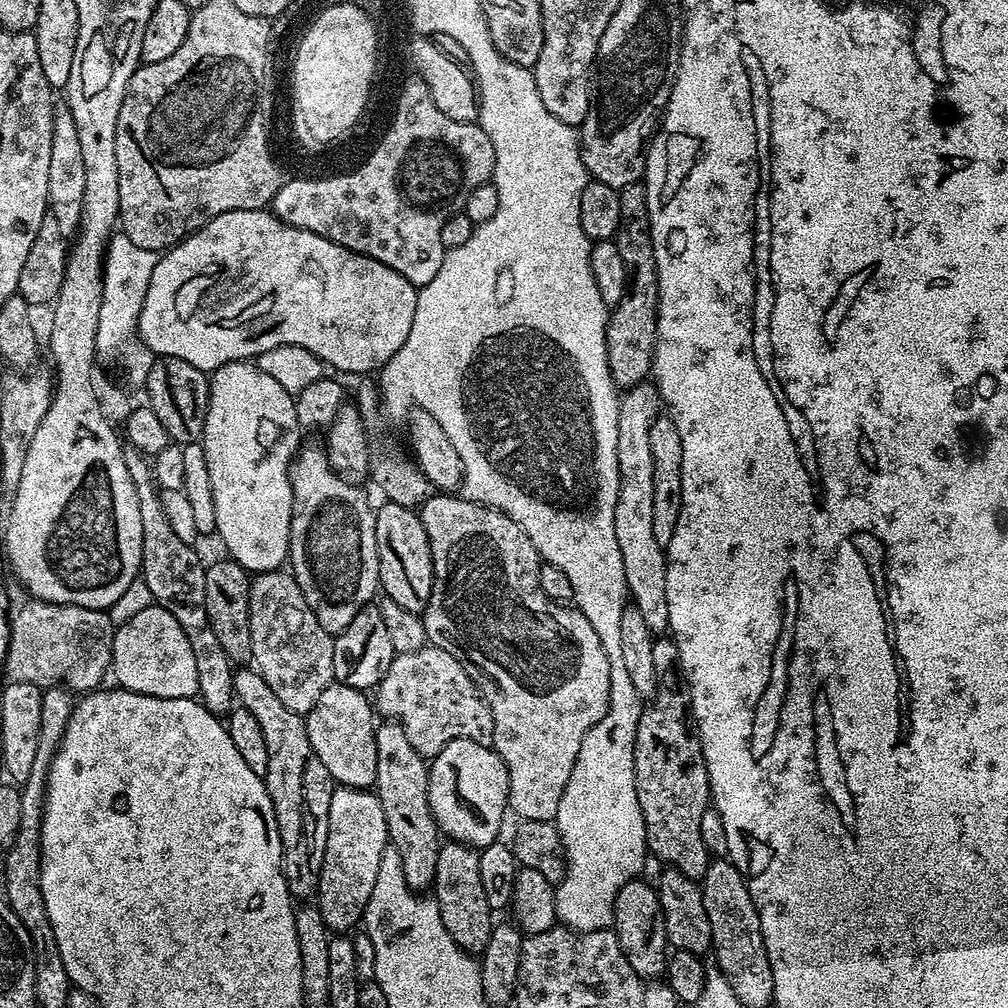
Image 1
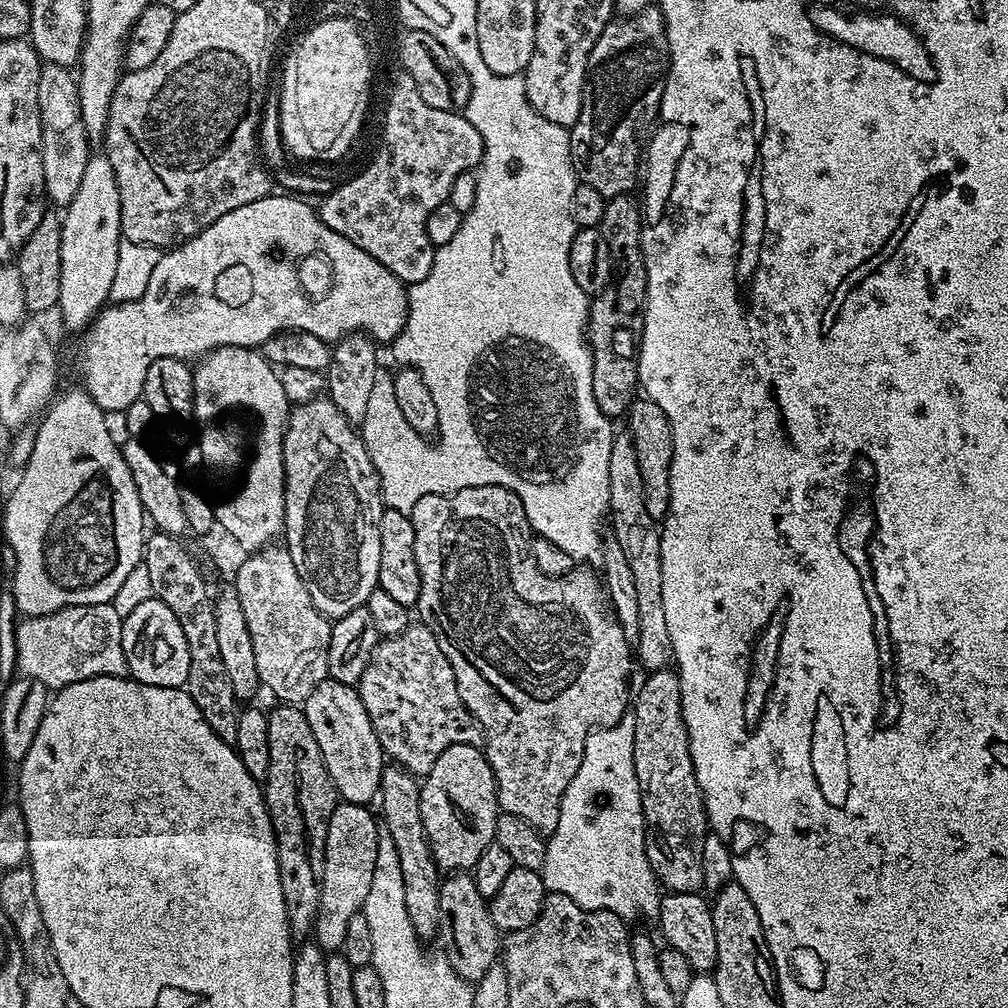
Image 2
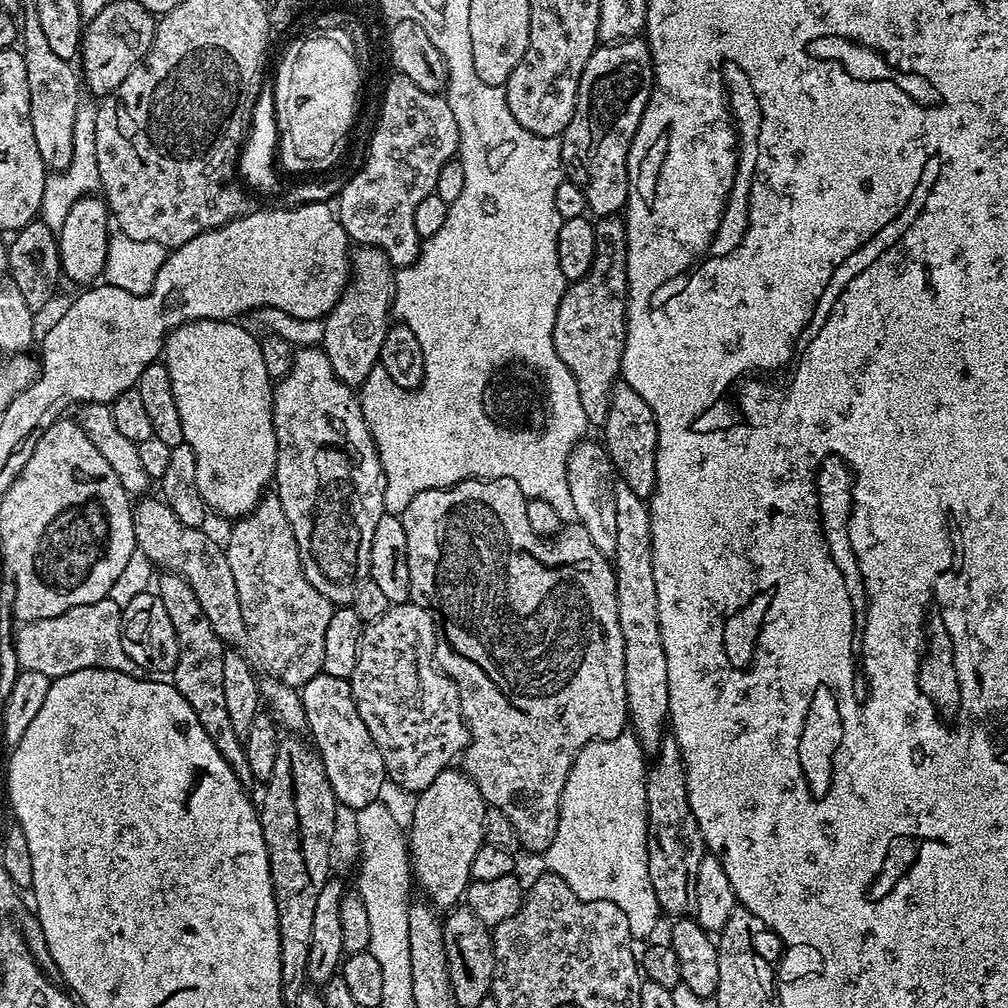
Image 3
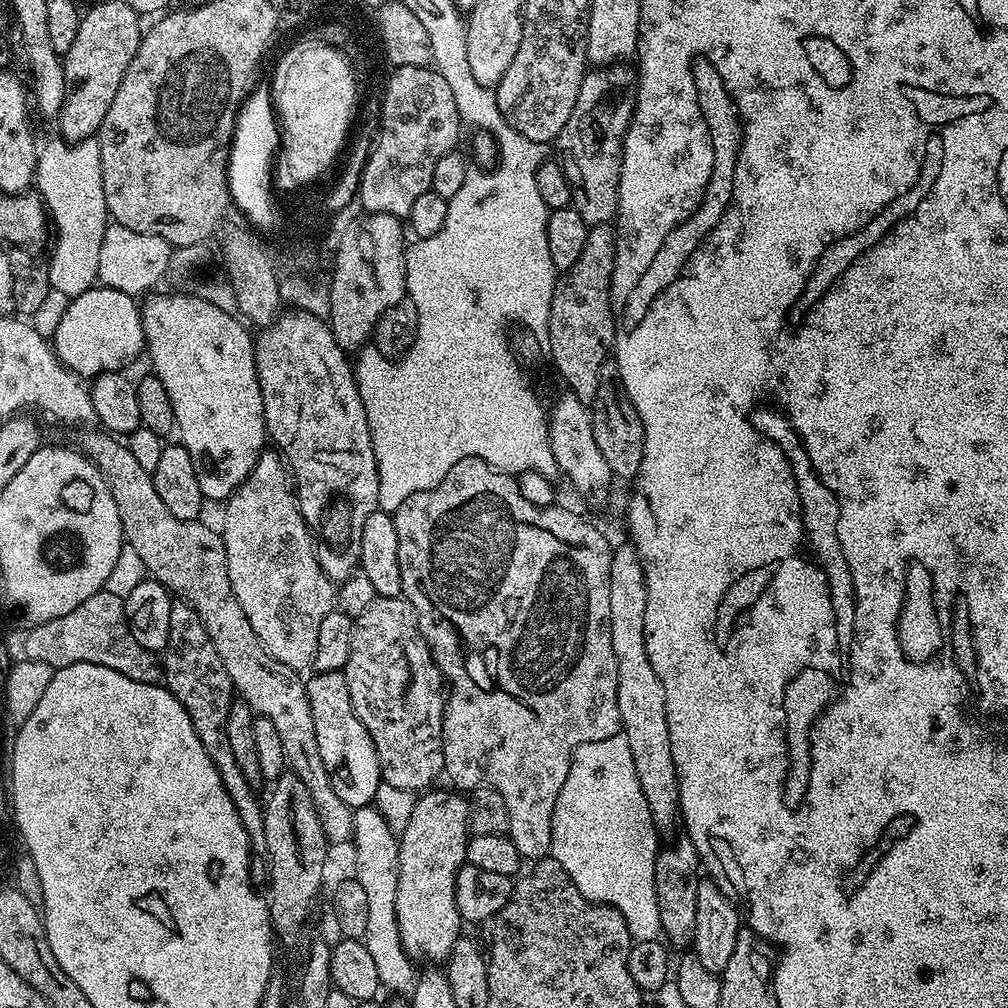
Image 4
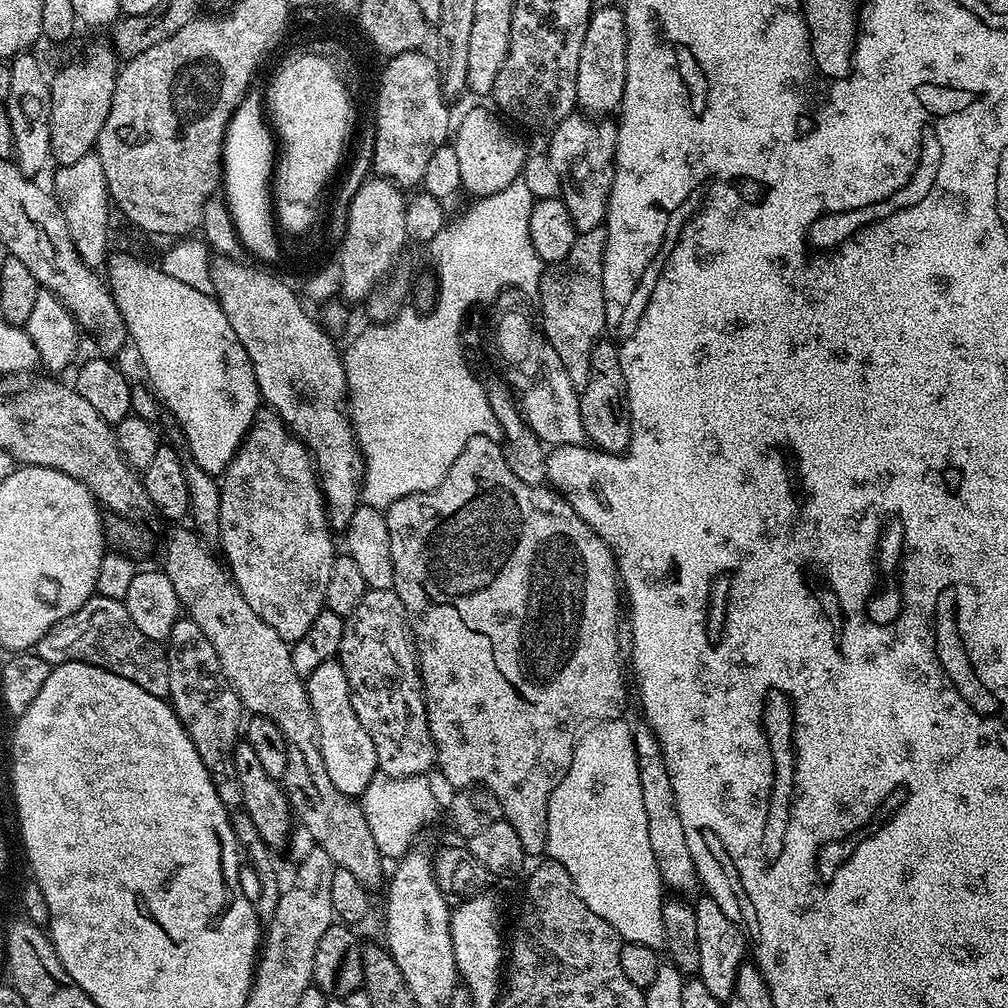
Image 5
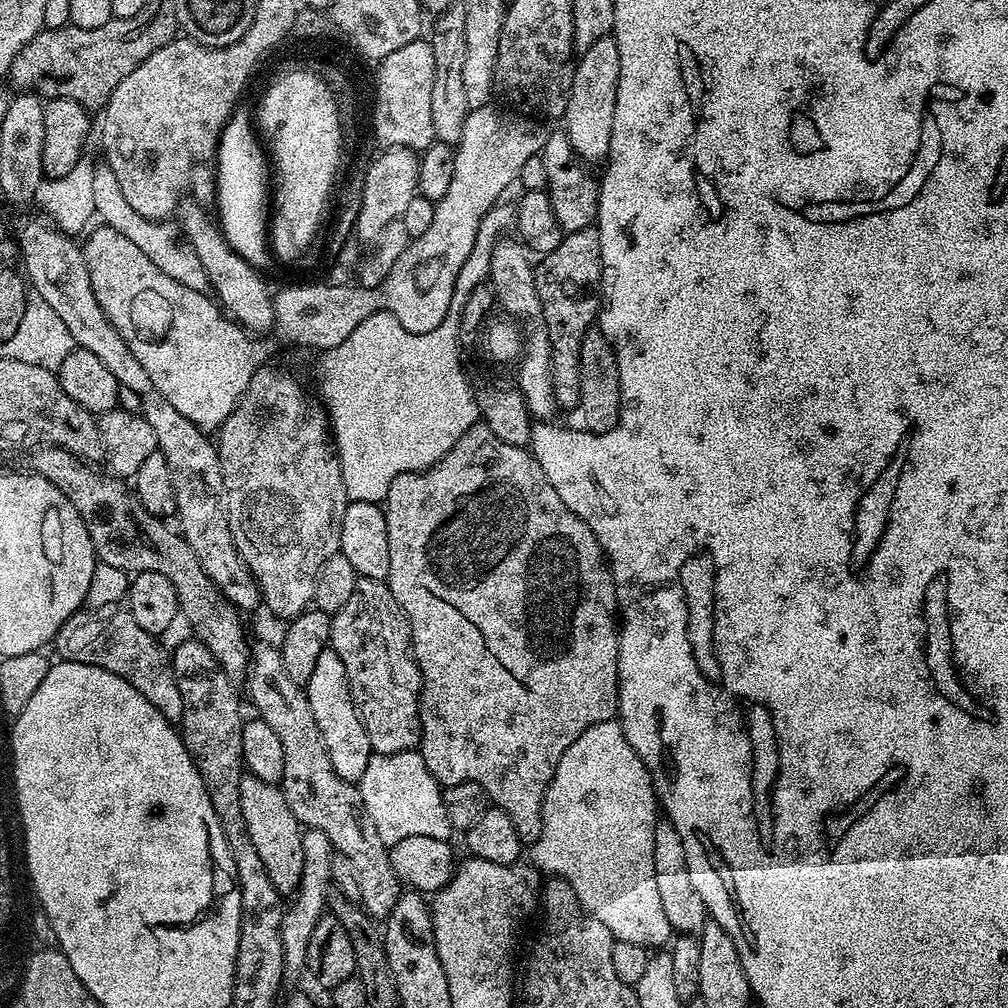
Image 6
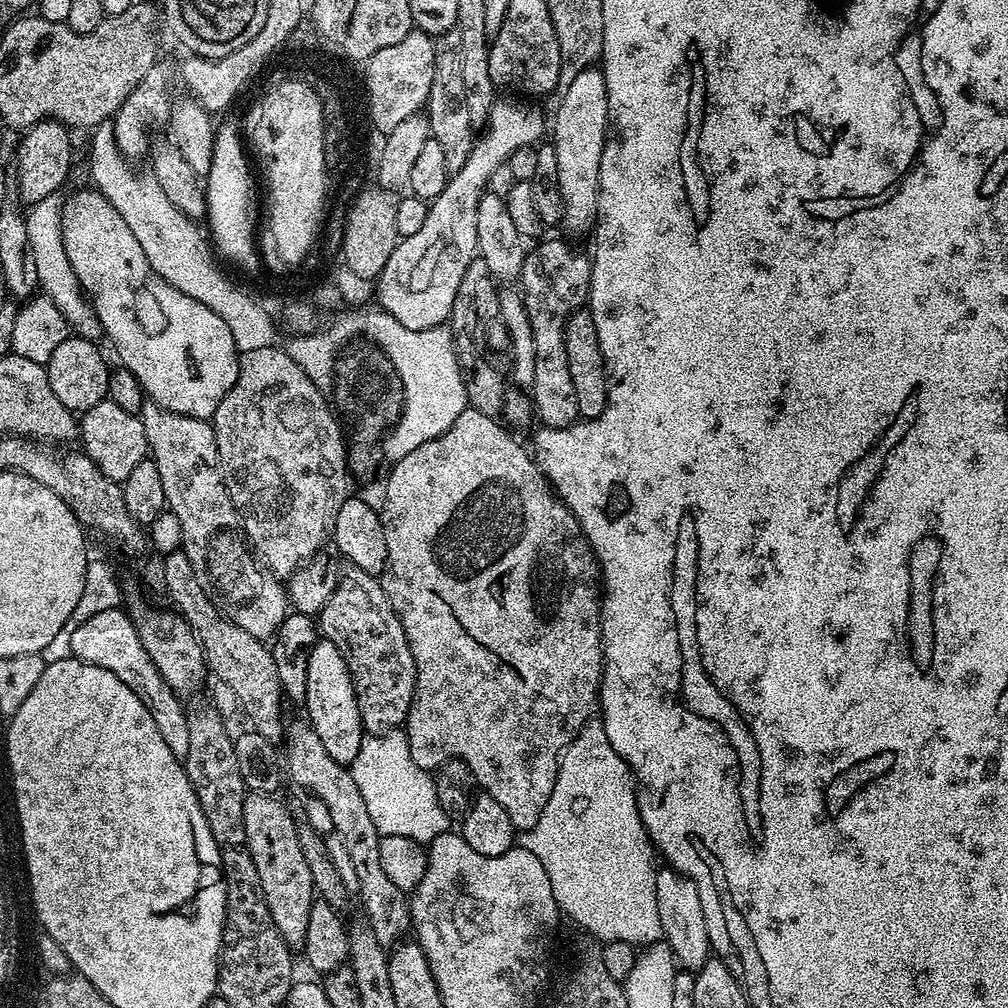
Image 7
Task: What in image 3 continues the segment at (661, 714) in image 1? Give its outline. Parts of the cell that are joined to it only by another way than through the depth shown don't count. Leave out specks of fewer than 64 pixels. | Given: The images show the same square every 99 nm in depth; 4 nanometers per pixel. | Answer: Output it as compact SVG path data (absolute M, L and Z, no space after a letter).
M668 742L661 747L658 753L660 761L656 769L647 773L648 777L648 869L650 870L650 883L660 903L661 913L665 917L688 918L696 911L696 899L698 898L698 866L706 854L704 839L700 833L698 822L694 818L694 810L690 810L687 791L680 790L684 782L680 749L675 743Z

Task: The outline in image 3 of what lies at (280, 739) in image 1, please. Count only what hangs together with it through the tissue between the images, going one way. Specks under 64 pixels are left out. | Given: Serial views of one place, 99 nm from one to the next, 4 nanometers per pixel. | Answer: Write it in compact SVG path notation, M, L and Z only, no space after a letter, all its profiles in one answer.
M288 734L283 737L278 746L278 759L274 762L274 774L270 774L270 778L266 782L268 788L264 792L264 801L259 801L258 811L260 813L260 825L264 831L264 841L266 842L266 850L270 858L270 870L272 871L272 885L274 886L274 898L278 906L278 934L280 935L280 953L282 954L282 998L285 1005L294 1006L298 1002L298 998L302 998L302 994L306 991L306 985L309 983L308 971L306 970L306 961L310 958L310 938L312 937L312 929L314 923L314 906L318 903L318 894L322 894L322 886L326 886L326 882L330 878L328 872L328 863L332 860L332 835L336 832L336 808L338 809L338 801L336 795L332 792L330 782L326 778L326 770L324 763L320 760L320 753L307 739L301 738L296 734Z

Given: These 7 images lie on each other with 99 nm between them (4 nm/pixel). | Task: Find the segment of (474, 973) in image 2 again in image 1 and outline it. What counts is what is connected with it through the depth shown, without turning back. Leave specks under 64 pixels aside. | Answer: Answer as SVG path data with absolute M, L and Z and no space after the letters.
M441 843L438 850L438 870L436 871L436 904L442 918L442 926L454 938L454 942L466 953L479 954L490 942L494 927L494 910L486 902L486 890L482 890L482 874L478 870L479 851L466 844Z

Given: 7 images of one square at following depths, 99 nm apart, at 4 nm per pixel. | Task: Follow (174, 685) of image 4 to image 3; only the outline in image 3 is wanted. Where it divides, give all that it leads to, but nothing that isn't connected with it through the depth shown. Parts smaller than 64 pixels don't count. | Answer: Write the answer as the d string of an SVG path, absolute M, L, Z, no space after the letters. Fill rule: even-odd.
M175 574L161 575L158 580L158 595L170 614L174 634L177 635L177 662L170 671L171 683L175 684L178 694L190 702L190 710L198 714L198 722L202 722L202 730L218 746L218 754L226 758L230 770L238 778L238 782L245 786L253 783L250 762L246 762L244 742L230 723L230 714L226 710L226 693L222 690L222 658L226 651L223 640L214 634L214 626L202 614L202 605L198 602L194 590L190 590L190 582L186 578ZM160 584L160 588L159 588Z

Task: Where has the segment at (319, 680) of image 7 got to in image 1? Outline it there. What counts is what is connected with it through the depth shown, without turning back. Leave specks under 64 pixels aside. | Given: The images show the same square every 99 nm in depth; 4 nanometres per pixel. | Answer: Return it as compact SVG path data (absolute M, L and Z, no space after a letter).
M334 682L322 690L322 694L318 694L318 702L314 702L306 714L310 746L314 746L314 754L318 754L318 759L322 766L326 766L333 781L345 788L371 789L376 783L378 720L374 715L373 701L364 696L367 695L361 689Z

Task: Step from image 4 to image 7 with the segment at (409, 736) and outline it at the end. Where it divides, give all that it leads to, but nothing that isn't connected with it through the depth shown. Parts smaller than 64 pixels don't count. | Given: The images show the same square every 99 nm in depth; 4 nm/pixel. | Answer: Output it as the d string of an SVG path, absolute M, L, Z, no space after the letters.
M351 566L345 567L341 571L340 581L330 602L326 602L326 606L320 611L318 632L323 639L334 642L334 646L342 650L342 658L346 658L346 666L350 670L350 678L365 733L387 734L399 729L407 721L408 711L414 698L416 663L410 654L410 646L406 642L402 622L392 608L392 601L386 598L379 579L366 574L366 570L358 570Z

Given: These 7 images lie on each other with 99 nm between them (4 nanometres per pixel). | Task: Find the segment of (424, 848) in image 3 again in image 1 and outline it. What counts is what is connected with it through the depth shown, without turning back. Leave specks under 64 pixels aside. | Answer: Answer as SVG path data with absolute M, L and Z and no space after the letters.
M454 738L437 755L431 757L428 770L428 797L430 810L436 819L436 827L449 841L466 844L477 850L497 843L501 839L500 827L504 824L504 812L509 811L508 791L510 778L506 774L506 762L502 762L495 748L470 742L470 738Z

